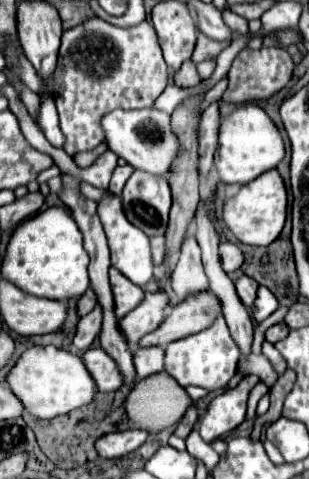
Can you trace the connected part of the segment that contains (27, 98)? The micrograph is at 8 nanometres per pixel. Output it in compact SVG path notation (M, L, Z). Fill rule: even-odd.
M22 90L24 92L24 104L26 104L26 110L28 110L28 114L32 116L32 120L36 122L36 126L40 126L38 124L38 108L40 108L40 96L36 94L36 92L32 92L32 90Z

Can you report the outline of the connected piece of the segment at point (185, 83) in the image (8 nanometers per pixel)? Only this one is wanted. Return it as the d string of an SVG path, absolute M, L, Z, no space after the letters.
M186 60L182 64L182 68L174 74L174 82L176 86L182 86L182 88L190 88L190 86L196 86L200 82L200 74L196 70L196 64L192 60Z

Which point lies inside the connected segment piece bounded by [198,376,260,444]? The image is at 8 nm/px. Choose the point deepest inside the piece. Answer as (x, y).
(226, 412)

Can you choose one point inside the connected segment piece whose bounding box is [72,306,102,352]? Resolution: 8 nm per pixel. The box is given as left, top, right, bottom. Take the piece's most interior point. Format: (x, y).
(89, 326)

